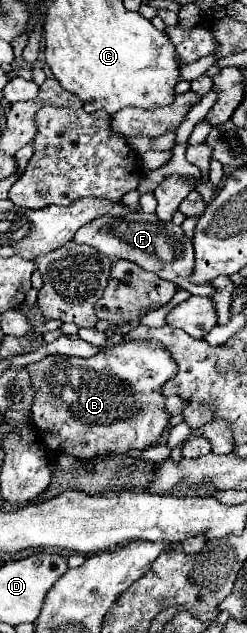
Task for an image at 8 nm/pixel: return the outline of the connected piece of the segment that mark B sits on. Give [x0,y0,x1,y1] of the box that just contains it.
[26,342,178,458]

